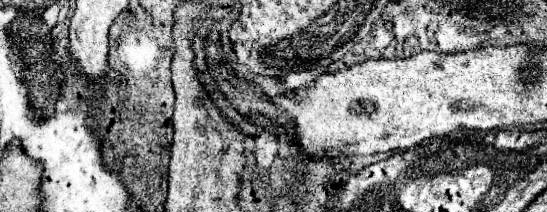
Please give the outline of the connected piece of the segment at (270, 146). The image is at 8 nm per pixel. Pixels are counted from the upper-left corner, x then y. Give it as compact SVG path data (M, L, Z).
M270 128L262 130L260 136L256 138L254 154L256 154L258 170L268 168L274 162L274 158L278 156L278 136L276 136L276 132L272 132Z

